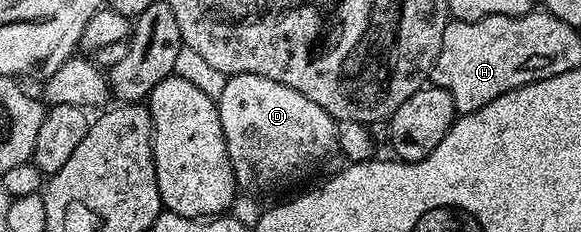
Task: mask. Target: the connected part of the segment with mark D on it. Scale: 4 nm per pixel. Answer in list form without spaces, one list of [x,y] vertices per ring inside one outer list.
[[[261,75],[231,76],[217,108],[236,183],[245,191],[272,188],[337,153],[333,117],[284,83]]]

